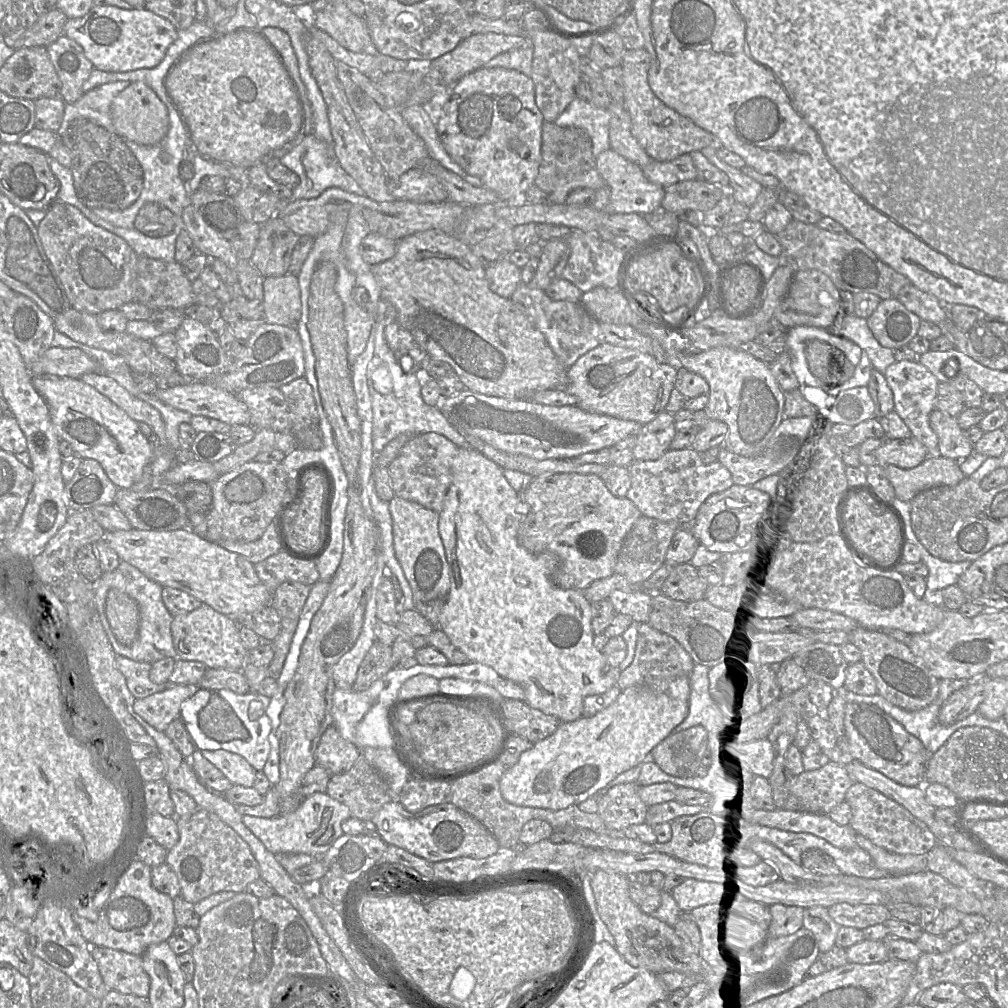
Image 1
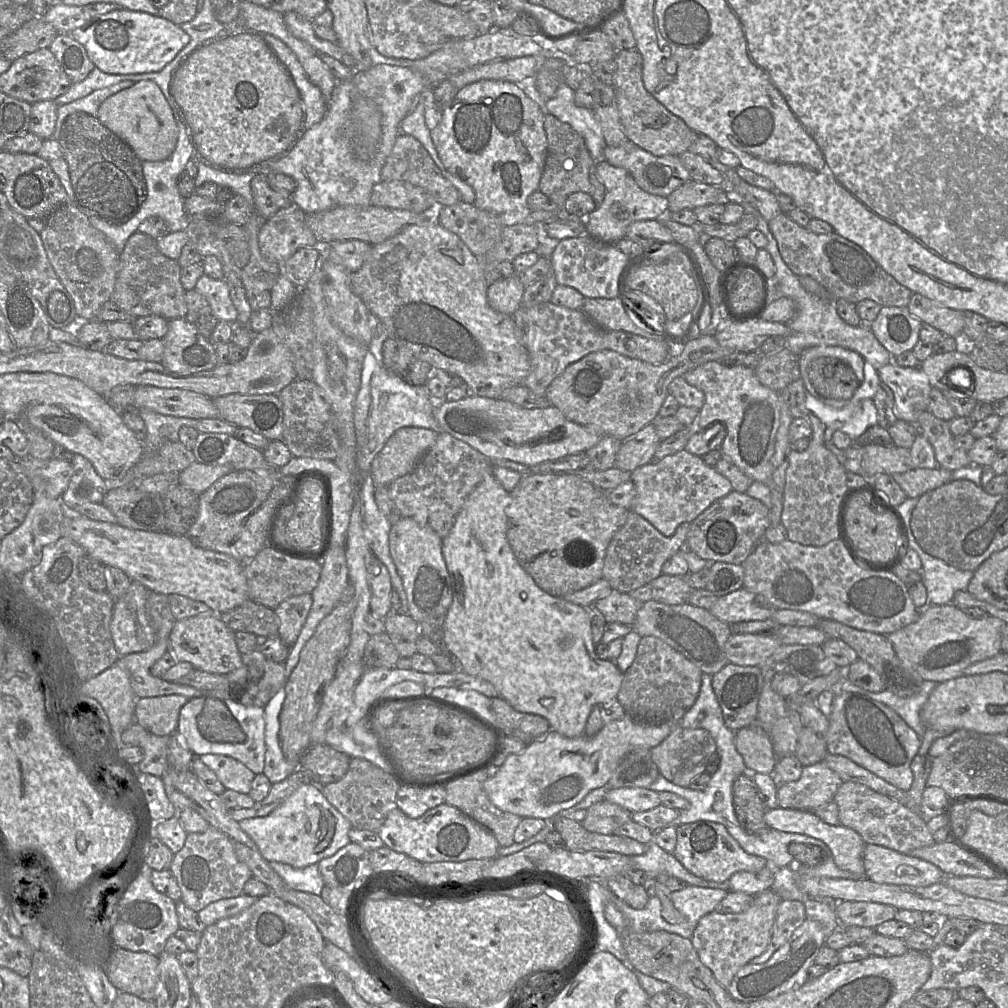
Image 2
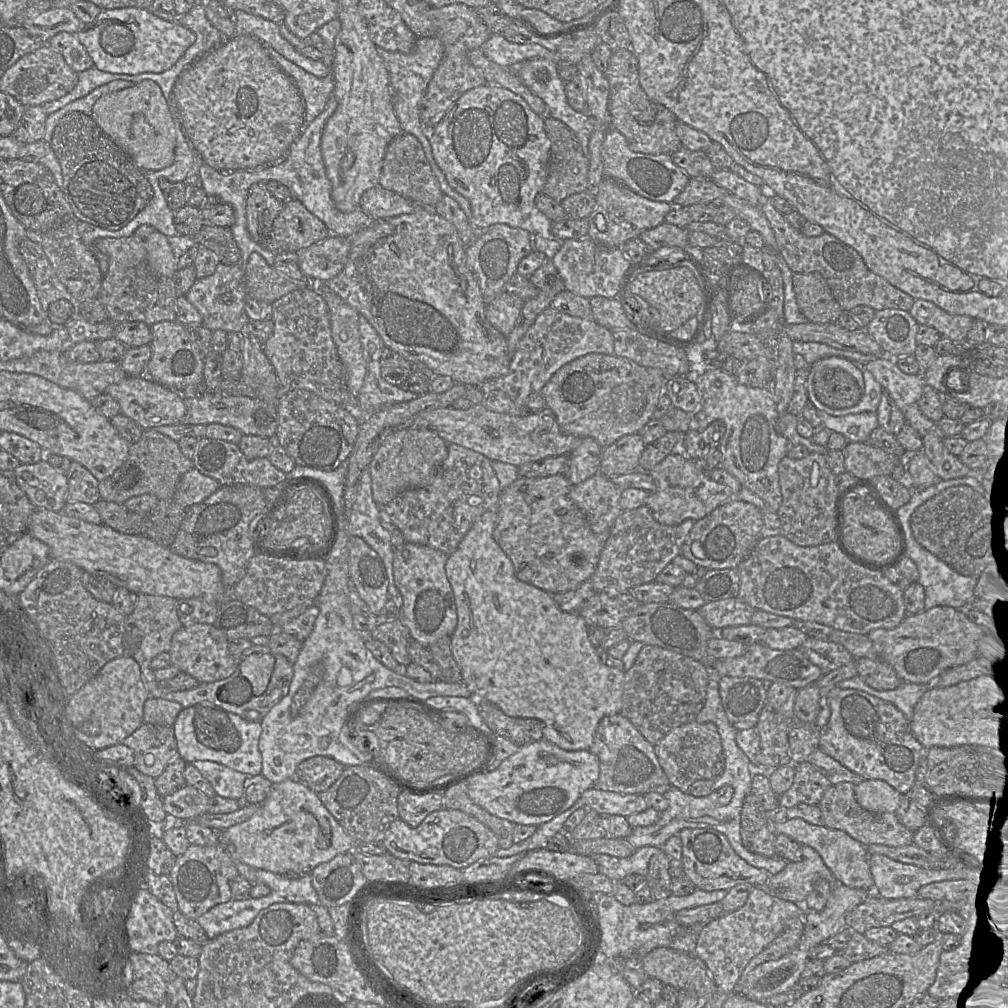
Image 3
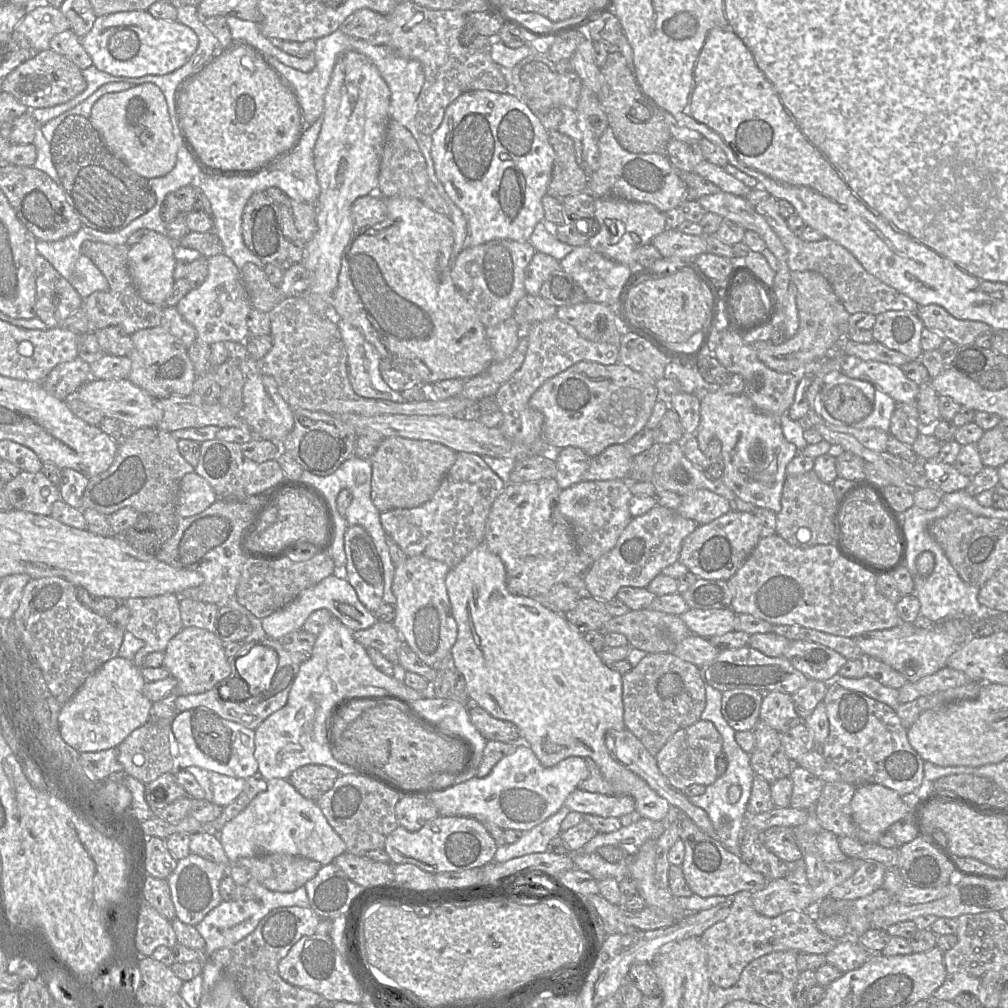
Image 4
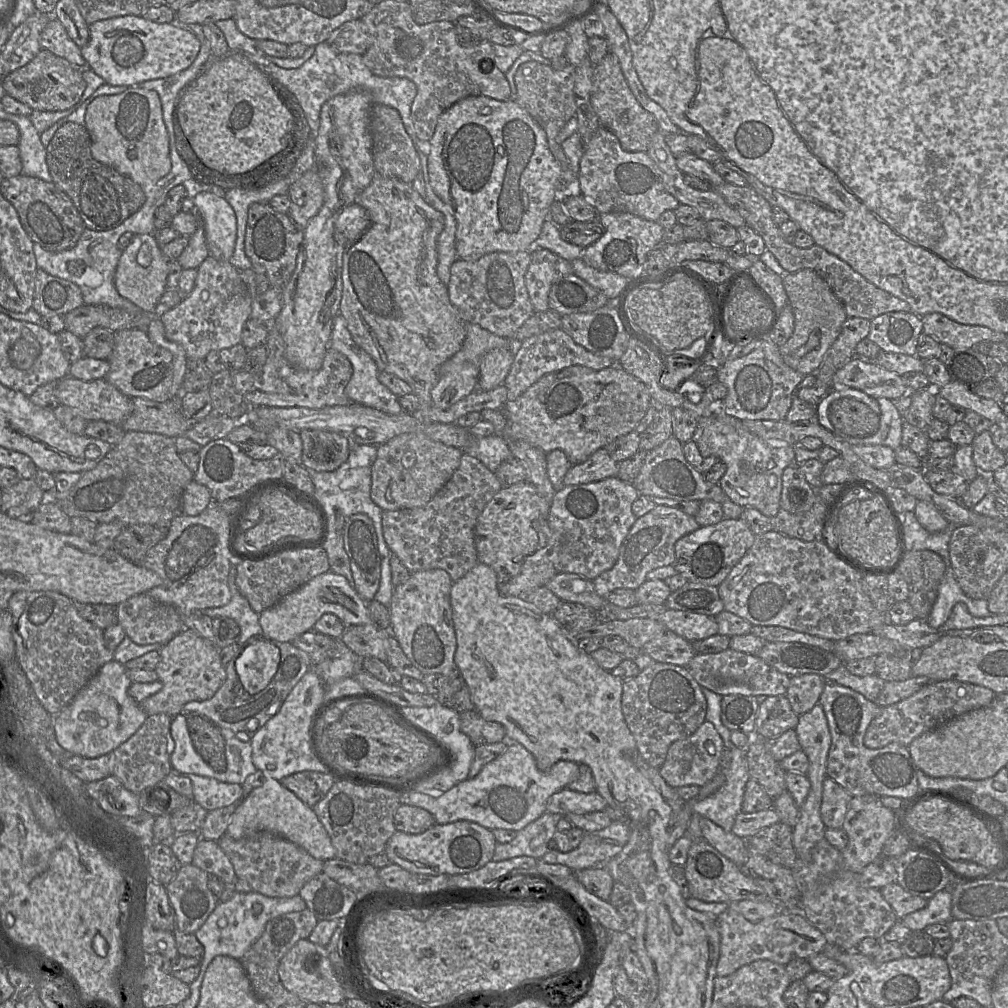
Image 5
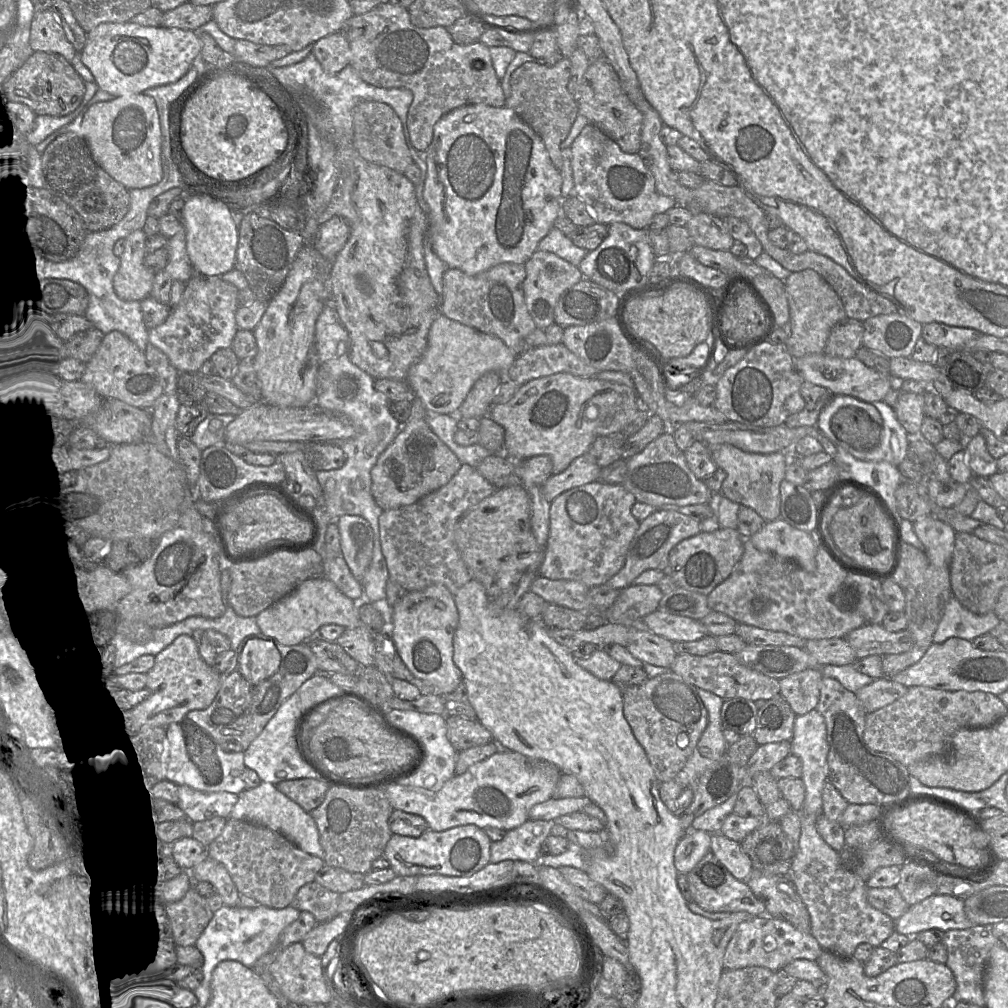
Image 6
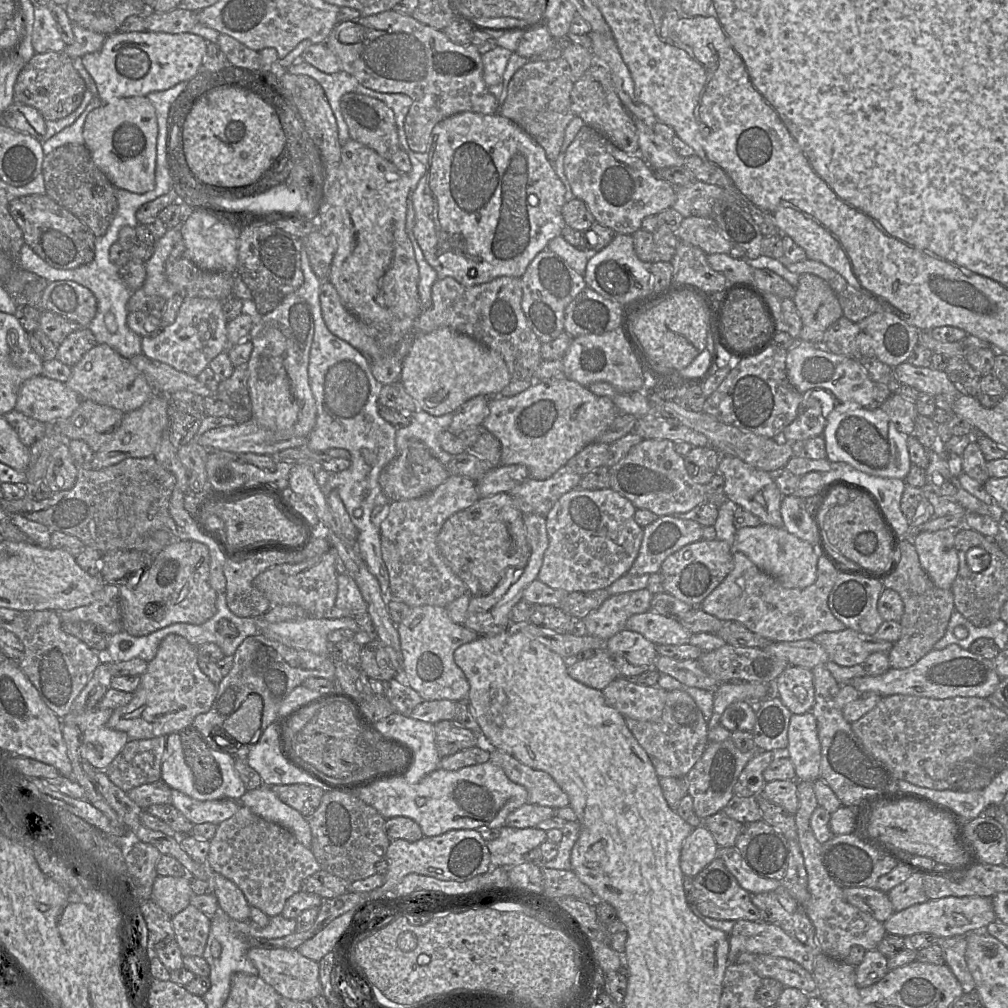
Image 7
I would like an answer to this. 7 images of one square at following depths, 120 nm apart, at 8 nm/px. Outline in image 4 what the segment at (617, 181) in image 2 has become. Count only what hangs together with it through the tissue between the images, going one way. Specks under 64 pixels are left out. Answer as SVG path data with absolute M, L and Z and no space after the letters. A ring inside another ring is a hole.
M596 198L594 219L598 223L598 231L588 240L587 245L611 260L630 266L630 275L644 268L636 265L635 250L642 245L651 244L654 237L667 229L665 213L654 205L621 199Z

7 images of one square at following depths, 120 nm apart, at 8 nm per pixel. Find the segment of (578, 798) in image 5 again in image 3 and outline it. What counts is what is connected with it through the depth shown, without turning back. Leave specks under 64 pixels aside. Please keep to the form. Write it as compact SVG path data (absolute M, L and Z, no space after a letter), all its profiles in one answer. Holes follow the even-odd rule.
M596 789L585 790L580 799L584 801L583 808L593 809L600 815L621 815L628 817L649 808L644 795L622 794Z

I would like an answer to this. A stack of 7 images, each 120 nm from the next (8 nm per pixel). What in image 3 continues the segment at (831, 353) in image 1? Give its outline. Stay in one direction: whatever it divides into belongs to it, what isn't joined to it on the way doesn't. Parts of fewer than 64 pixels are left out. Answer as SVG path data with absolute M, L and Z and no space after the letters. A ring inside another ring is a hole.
M842 369L818 370L814 390L822 403L834 409L855 406L864 395L856 378Z

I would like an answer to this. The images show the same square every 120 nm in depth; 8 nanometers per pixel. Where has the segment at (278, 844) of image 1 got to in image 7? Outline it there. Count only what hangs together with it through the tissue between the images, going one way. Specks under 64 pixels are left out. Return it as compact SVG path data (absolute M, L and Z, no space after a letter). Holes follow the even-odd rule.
M262 784L257 789L247 790L239 800L240 804L288 830L303 846L311 849L312 833L307 818L282 802L270 787Z

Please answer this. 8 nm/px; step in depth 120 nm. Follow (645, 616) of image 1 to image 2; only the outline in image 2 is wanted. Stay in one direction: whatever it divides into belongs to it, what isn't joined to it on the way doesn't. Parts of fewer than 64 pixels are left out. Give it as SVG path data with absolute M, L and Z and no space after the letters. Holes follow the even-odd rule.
M612 589L608 595L598 599L590 609L600 611L607 623L619 622L625 625L633 625L637 612L642 605L632 598L629 593Z

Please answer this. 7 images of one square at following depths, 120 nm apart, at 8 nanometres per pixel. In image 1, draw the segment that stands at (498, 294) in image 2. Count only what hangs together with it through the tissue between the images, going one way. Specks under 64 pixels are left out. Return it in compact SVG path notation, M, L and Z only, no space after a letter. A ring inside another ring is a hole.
M507 256L485 267L490 289L499 296L511 299L515 290L522 284L521 269Z

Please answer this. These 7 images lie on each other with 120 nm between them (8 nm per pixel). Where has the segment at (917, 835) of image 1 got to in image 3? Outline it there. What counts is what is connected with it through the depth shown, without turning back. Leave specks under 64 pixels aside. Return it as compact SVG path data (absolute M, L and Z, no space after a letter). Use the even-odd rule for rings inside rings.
M842 782L832 785L824 794L819 808L824 826L842 830L865 846L881 844L892 847L904 847L914 843L914 832L907 829L896 813L875 813L862 808L855 797L855 784Z

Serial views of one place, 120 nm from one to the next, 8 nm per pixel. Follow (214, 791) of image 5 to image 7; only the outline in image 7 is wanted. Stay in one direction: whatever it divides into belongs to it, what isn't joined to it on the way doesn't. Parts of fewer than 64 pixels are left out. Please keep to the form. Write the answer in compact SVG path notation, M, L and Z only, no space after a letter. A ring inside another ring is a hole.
M174 789L171 792L171 804L194 825L219 825L234 816L240 808L240 802L234 799L199 801Z

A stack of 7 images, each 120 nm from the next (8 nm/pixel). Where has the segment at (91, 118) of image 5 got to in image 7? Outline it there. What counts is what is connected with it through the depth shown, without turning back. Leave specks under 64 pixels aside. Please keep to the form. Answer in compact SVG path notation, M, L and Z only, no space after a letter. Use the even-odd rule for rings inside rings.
M146 96L120 98L92 110L83 125L84 144L97 167L117 188L136 194L152 191L156 179L158 122Z

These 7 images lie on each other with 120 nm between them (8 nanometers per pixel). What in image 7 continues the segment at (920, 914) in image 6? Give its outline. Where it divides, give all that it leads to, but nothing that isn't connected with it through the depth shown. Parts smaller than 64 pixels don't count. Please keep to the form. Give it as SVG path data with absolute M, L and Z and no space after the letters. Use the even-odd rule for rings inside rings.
M949 896L937 900L928 900L925 903L894 912L884 923L884 927L887 934L901 937L927 933L945 939L954 936L966 936L971 932L985 931L986 927L996 920L992 898Z

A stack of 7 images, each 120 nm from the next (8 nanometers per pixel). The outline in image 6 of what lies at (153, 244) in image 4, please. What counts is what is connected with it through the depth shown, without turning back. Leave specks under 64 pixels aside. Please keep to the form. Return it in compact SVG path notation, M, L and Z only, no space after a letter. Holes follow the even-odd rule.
M136 230L125 239L125 251L113 280L114 290L122 300L141 301L150 296L156 275L145 264L148 236L143 230Z

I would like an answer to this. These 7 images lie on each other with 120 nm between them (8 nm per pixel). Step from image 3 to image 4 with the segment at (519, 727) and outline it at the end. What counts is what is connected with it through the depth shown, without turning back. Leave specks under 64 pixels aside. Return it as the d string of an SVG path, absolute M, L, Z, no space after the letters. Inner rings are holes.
M478 705L469 707L471 723L487 741L518 744L521 741L517 726L508 720L493 717Z

